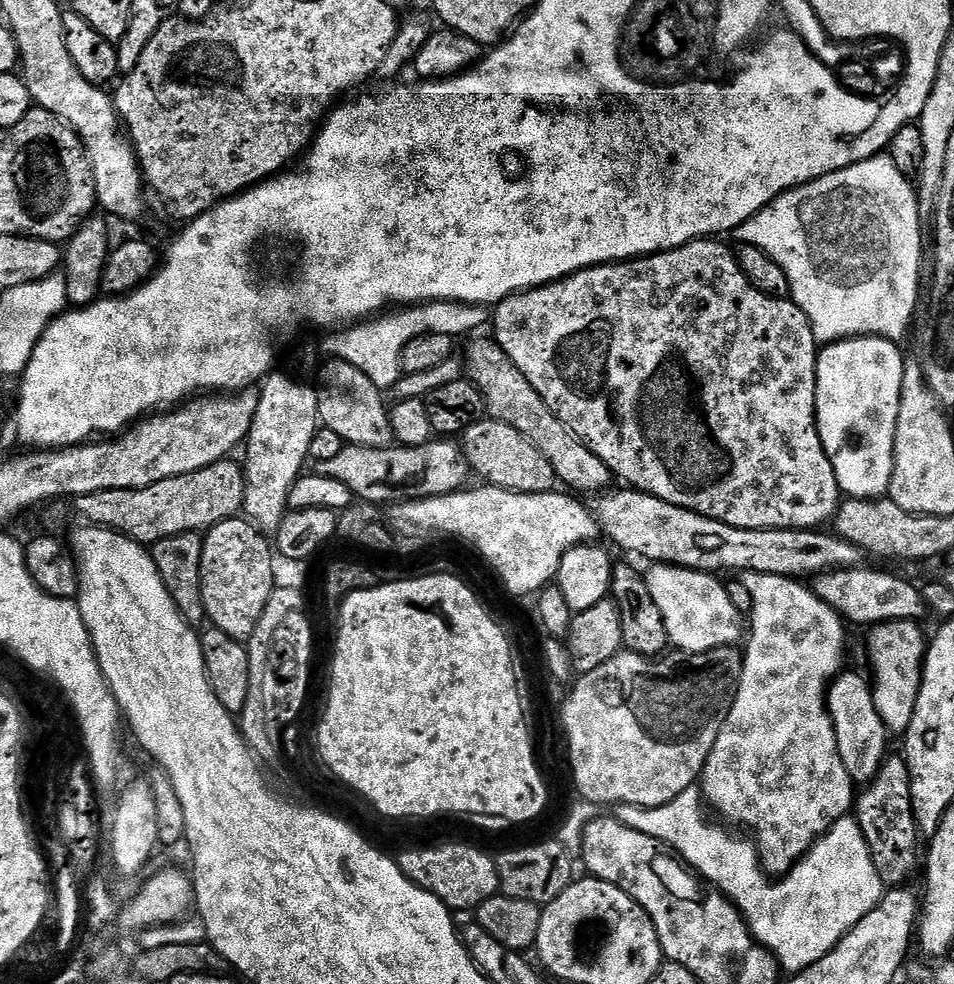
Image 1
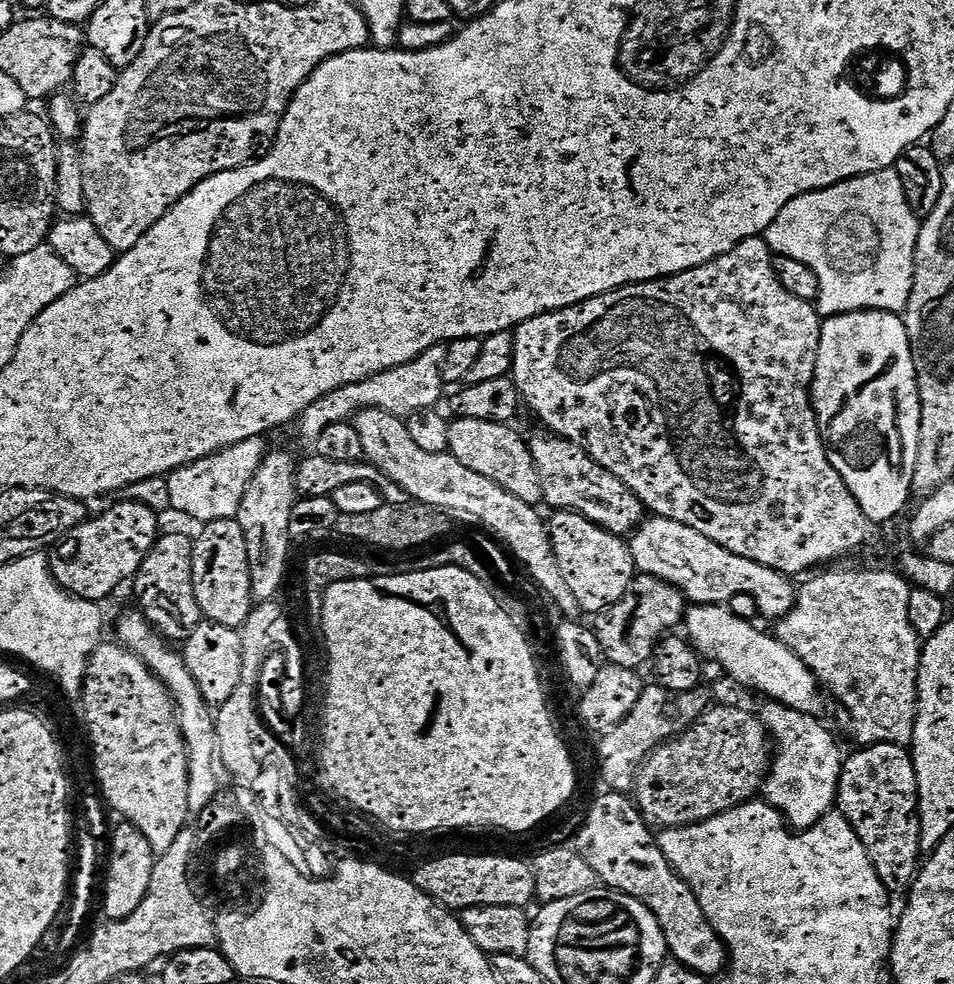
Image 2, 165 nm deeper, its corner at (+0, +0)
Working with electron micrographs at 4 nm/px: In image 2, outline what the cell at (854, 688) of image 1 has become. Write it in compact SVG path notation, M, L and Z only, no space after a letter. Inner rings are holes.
M705 602L689 607L682 624L688 627L686 636L696 652L704 658L713 656L728 671L730 679L748 688L757 688L769 701L784 704L807 716L824 718L827 714L829 697L806 662L775 635L768 633L767 636L762 629L755 628L753 621L736 617L728 606Z

